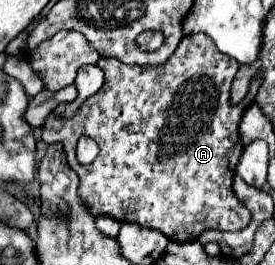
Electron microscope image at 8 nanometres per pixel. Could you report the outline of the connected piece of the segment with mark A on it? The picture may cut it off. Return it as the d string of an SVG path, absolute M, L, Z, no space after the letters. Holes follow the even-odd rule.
M193 33L181 39L175 53L163 65L125 65L103 57L97 61L97 67L105 73L105 83L83 103L81 111L73 119L49 115L43 125L43 139L47 143L63 143L67 163L81 179L79 197L89 213L93 217L109 215L117 221L133 221L181 243L195 241L207 229L239 231L247 227L251 215L235 197L231 183L243 151L237 131L239 121L259 89L249 89L239 105L231 103L231 81L239 63L223 55L205 33ZM81 135L89 135L99 145L99 155L89 165L81 165L75 157L75 145Z

